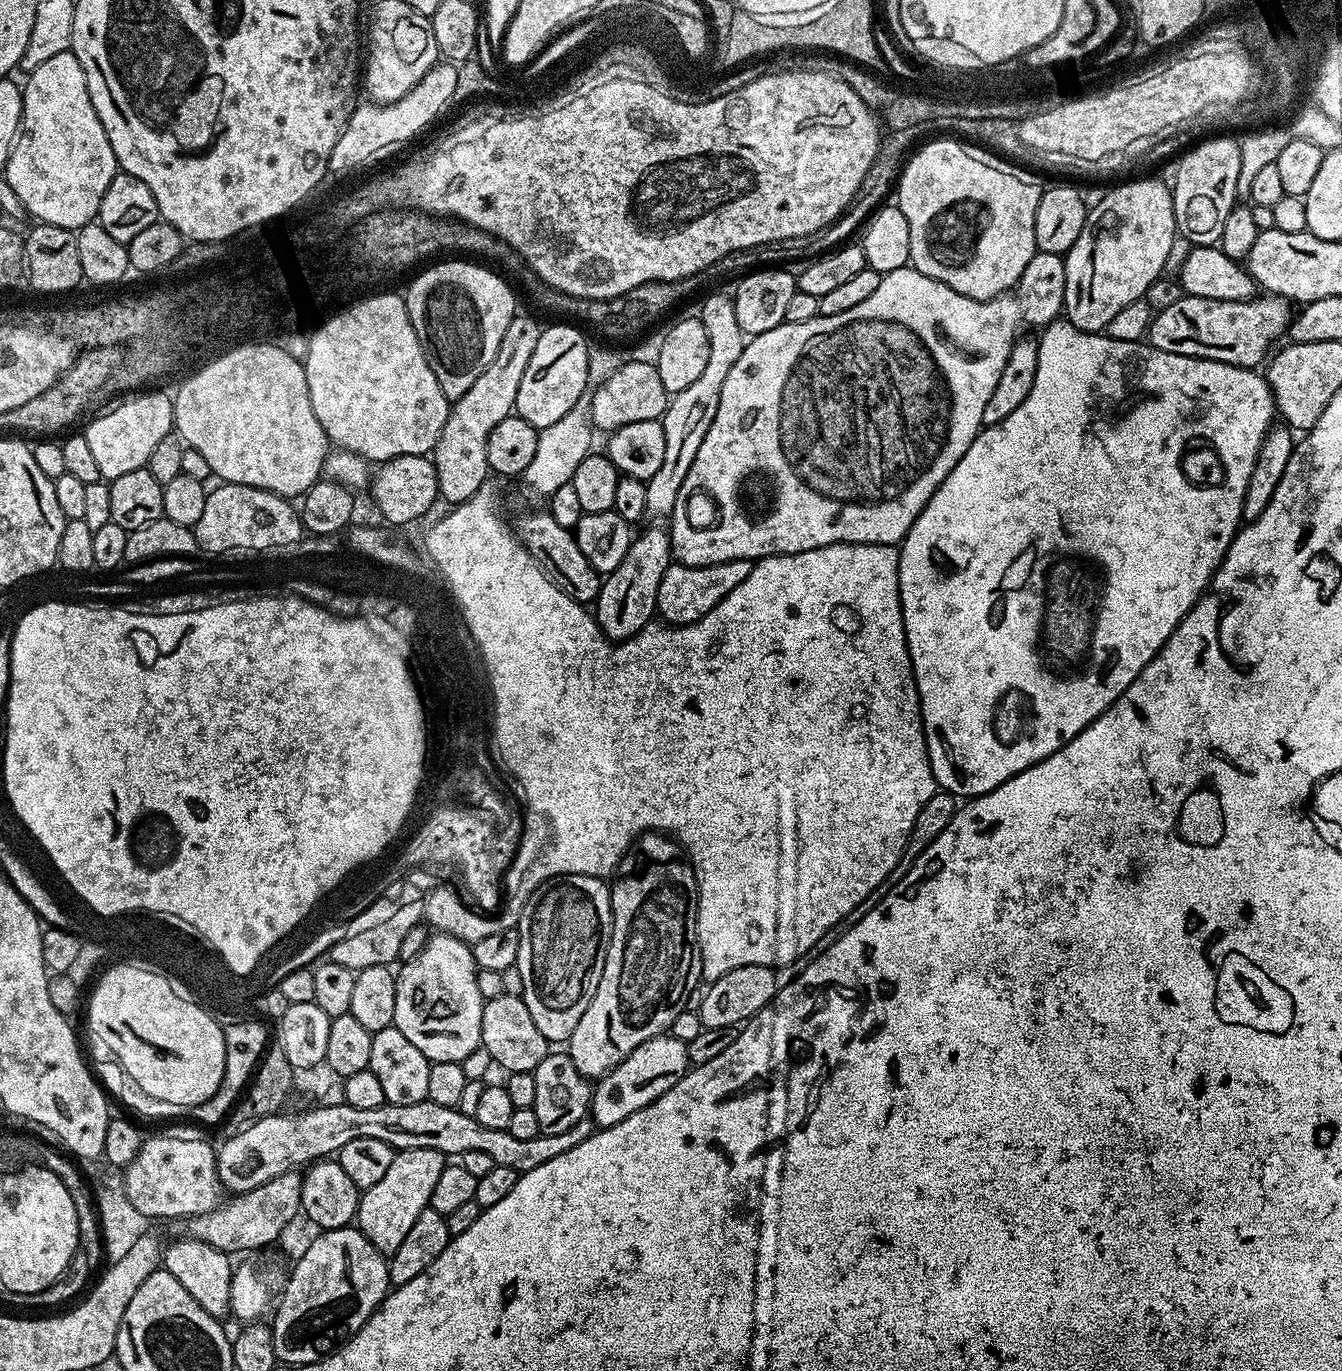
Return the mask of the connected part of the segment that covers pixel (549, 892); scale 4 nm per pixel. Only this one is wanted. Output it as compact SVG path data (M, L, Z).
M570 874L554 876L538 886L521 912L518 925L518 958L516 969L522 974L522 996L534 1026L550 1042L567 1042L578 1026L578 1018L586 1014L594 990L602 978L606 954L612 937L612 893L609 885L599 876Z

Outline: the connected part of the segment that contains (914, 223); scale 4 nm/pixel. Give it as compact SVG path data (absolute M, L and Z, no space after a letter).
M953 138L953 140L932 140L929 144L924 144L920 149L918 148L907 157L898 177L898 187L894 192L894 196L897 196L895 199L898 201L898 207L902 210L902 214L906 214L906 222L910 226L910 254L908 259L911 267L954 290L958 290L958 294L966 294L975 300L992 300L996 296L1011 293L1012 289L1016 287L1016 283L1022 278L1026 266L1030 266L1030 258L1034 258L1038 251L1034 238L1034 214L1038 210L1042 191L1041 185L1036 185L1030 177L1023 176L1020 172L1007 172L1006 169L999 168L996 164L987 164L982 157L975 156L975 154L980 154L969 150L956 138Z

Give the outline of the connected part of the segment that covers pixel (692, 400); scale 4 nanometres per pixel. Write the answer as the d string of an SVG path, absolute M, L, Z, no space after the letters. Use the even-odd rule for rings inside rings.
M708 296L698 312L702 326L706 326L706 338L710 338L710 362L702 374L686 390L675 393L668 401L668 409L662 417L662 430L666 434L666 455L660 459L658 471L646 480L645 517L660 522L671 517L674 502L678 502L678 490L682 490L682 482L686 482L686 474L690 474L690 466L694 466L694 458L698 455L698 446L702 446L702 438L706 438L706 430L714 422L714 414L718 414L718 402L722 398L722 385L726 383L726 374L734 370L734 362L742 358L742 350L746 337L742 326L738 326L738 318L734 318L732 296Z

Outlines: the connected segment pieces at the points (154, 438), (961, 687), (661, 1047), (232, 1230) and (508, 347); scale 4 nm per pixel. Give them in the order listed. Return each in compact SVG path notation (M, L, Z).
M152 390L129 395L119 401L121 404L117 408L109 407L104 410L109 412L104 412L101 416L93 415L87 421L88 429L83 429L82 434L105 481L110 482L121 474L130 474L130 470L145 467L151 452L154 451L154 446L158 446L160 439L166 438L166 434L173 431L173 397L169 393L167 396L164 392L148 391Z
M1057 318L1045 324L1038 336L1040 349L1038 350L1038 374L1034 378L1034 386L1030 386L1030 394L1010 418L1002 418L1002 422L989 424L977 434L974 442L962 454L960 461L950 470L950 474L940 483L938 490L926 502L926 506L918 514L918 518L910 526L902 543L899 545L900 561L898 562L898 590L900 591L900 609L902 610L902 622L906 634L906 646L912 663L912 673L916 679L916 689L920 699L920 713L924 719L924 737L928 747L928 757L932 763L932 773L937 785L945 792L951 792L957 798L975 798L984 796L990 790L1002 786L1010 778L1017 776L1022 770L1042 762L1050 754L1054 754L1064 744L1069 744L1083 728L1090 722L1094 722L1106 709L1113 704L1142 674L1142 670L1162 650L1162 646L1174 634L1174 630L1182 622L1182 618L1196 604L1196 599L1208 591L1208 585L1212 583L1212 576L1216 568L1224 560L1226 550L1230 542L1240 531L1242 521L1242 502L1246 498L1246 486L1250 484L1250 474L1254 472L1254 462L1258 458L1258 450L1264 441L1264 435L1273 427L1277 419L1276 403L1272 397L1272 391L1267 379L1259 376L1259 371L1251 368L1239 368L1226 362L1214 362L1203 360L1193 356L1182 354L1170 354L1166 350L1153 348L1147 342L1135 340L1134 342L1122 342L1110 338L1107 334L1099 332L1083 332L1078 330L1067 318Z
M661 1034L642 1042L618 1066L595 1081L592 1090L590 1119L597 1129L609 1128L630 1114L653 1104L670 1086L674 1086L688 1071L688 1045L675 1040L671 1034Z
M296 1170L278 1174L278 1178L270 1178L270 1182L254 1190L228 1198L232 1200L225 1199L212 1212L187 1217L187 1235L229 1254L264 1248L274 1243L291 1226L296 1215L301 1215L303 1181L303 1175Z
M518 314L510 322L510 326L506 326L506 334L502 334L502 346L498 346L498 354L494 354L494 362L490 362L490 366L486 366L486 370L482 374L482 378L478 378L478 382L474 382L474 386L470 386L470 390L466 390L466 394L462 394L462 398L458 398L448 410L448 417L446 418L446 426L442 430L442 434L438 438L434 449L434 463L436 466L436 473L438 474L438 486L440 487L441 497L446 501L449 500L449 505L455 506L466 502L471 496L477 492L478 489L485 487L487 476L490 476L490 469L486 462L486 438L490 438L490 430L494 430L494 426L498 426L498 422L502 422L502 418L513 415L516 399L518 398L518 386L522 386L522 374L526 374L526 366L530 363L530 357L534 354L534 349L538 346L538 338L542 331L542 324L539 324L532 316L524 316Z

